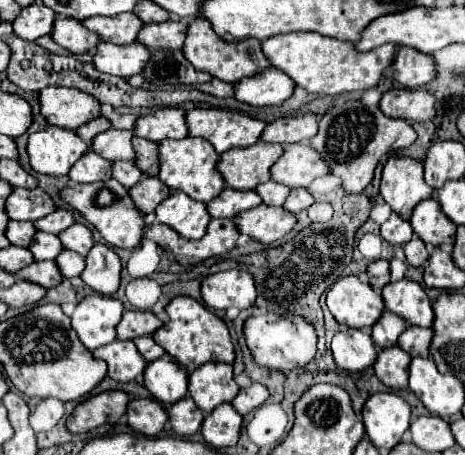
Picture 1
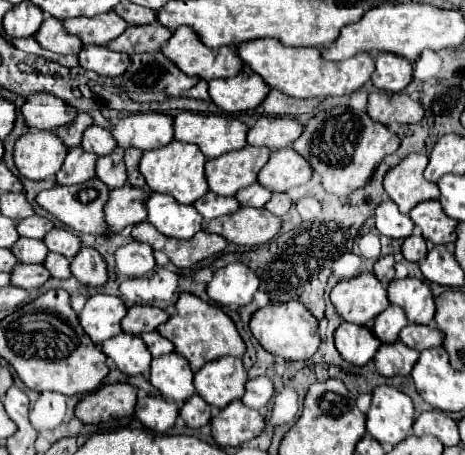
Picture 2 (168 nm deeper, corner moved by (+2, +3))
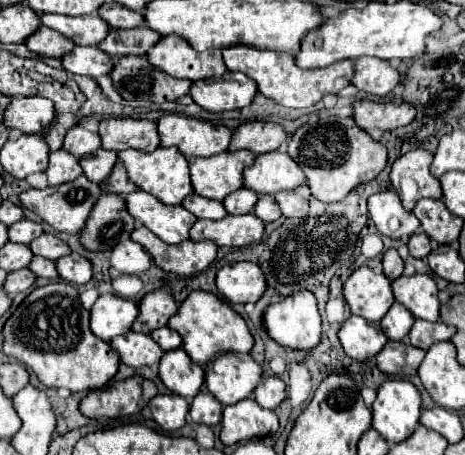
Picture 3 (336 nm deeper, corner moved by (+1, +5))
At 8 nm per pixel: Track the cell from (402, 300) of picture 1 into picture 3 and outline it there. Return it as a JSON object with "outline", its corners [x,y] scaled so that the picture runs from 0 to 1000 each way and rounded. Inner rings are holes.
{"outline":[[[888,604],[888,609],[858,609],[845,618],[849,657],[871,670],[888,697],[914,705],[944,701],[944,657],[940,657],[940,626],[923,604]]]}

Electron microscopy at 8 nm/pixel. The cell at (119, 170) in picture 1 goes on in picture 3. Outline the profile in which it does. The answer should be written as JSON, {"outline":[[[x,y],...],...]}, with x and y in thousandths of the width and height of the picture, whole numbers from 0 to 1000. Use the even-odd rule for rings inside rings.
{"outline":[[[209,327],[204,336],[174,345],[170,363],[178,371],[178,385],[191,398],[213,402],[213,398],[222,398],[222,389],[230,389],[230,380],[239,380],[239,363],[247,363],[247,354],[252,354],[252,336],[247,332]]]}

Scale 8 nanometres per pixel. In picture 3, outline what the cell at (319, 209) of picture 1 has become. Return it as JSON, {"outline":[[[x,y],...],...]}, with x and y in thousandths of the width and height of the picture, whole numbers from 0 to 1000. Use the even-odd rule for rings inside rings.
{"outline":[[[643,407],[622,420],[604,420],[591,429],[591,442],[604,455],[604,468],[613,477],[656,477],[665,468],[665,415],[660,407]]]}

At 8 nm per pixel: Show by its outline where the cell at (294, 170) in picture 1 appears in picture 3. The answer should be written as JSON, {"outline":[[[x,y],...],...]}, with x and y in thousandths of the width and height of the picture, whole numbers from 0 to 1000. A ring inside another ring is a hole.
{"outline":[[[604,332],[557,341],[544,363],[523,376],[527,415],[548,420],[553,429],[591,429],[652,402],[656,389],[643,363],[634,363],[634,354]]]}

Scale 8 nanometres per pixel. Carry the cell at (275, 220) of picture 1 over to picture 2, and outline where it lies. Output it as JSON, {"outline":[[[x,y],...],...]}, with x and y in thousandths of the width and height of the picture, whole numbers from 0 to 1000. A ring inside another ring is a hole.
{"outline":[[[520,455],[499,473],[456,481],[452,512],[469,512],[508,538],[551,543],[589,525],[606,508],[606,481],[572,459]]]}

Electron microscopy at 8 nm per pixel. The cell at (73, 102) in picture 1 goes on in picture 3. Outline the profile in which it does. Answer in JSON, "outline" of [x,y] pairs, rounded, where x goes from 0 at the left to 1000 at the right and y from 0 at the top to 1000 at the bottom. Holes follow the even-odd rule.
{"outline":[[[28,213],[6,248],[6,275],[80,297],[118,257],[114,226],[97,213]]]}

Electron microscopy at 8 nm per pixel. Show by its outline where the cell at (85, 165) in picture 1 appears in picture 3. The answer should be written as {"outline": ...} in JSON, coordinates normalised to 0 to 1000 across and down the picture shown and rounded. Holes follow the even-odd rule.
{"outline":[[[140,327],[114,332],[105,341],[105,363],[101,363],[97,380],[101,380],[105,407],[135,407],[135,402],[157,398],[170,385],[178,385],[178,376],[170,371],[170,354],[161,345],[153,345]]]}

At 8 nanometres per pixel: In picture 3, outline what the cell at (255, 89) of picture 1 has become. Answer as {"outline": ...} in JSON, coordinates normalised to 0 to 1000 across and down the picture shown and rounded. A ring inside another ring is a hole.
{"outline":[[[484,160],[475,169],[419,178],[406,209],[415,222],[454,248],[501,244],[531,235],[548,213],[548,187],[523,160]]]}

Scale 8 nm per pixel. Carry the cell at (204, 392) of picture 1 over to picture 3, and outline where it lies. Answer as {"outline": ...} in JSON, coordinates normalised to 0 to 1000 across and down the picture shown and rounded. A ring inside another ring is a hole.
{"outline":[[[471,776],[441,807],[441,851],[480,890],[535,873],[561,829],[561,802],[540,780]]]}

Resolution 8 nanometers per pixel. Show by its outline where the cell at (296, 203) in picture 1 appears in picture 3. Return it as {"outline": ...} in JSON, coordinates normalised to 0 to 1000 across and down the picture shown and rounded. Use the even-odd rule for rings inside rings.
{"outline":[[[557,429],[553,446],[548,446],[548,473],[570,490],[583,490],[604,477],[604,459],[600,459],[596,442],[587,437],[587,429]]]}

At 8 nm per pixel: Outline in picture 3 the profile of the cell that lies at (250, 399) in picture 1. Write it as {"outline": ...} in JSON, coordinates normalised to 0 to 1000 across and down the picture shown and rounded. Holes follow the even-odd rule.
{"outline":[[[570,829],[544,868],[566,899],[591,899],[613,877],[613,842],[600,829]]]}

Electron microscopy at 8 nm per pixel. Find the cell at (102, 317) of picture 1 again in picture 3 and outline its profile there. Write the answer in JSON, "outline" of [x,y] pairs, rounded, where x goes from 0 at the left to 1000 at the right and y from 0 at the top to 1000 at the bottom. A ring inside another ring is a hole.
{"outline":[[[217,648],[196,679],[196,727],[222,749],[239,749],[243,741],[282,727],[295,692],[299,675],[282,657]]]}

